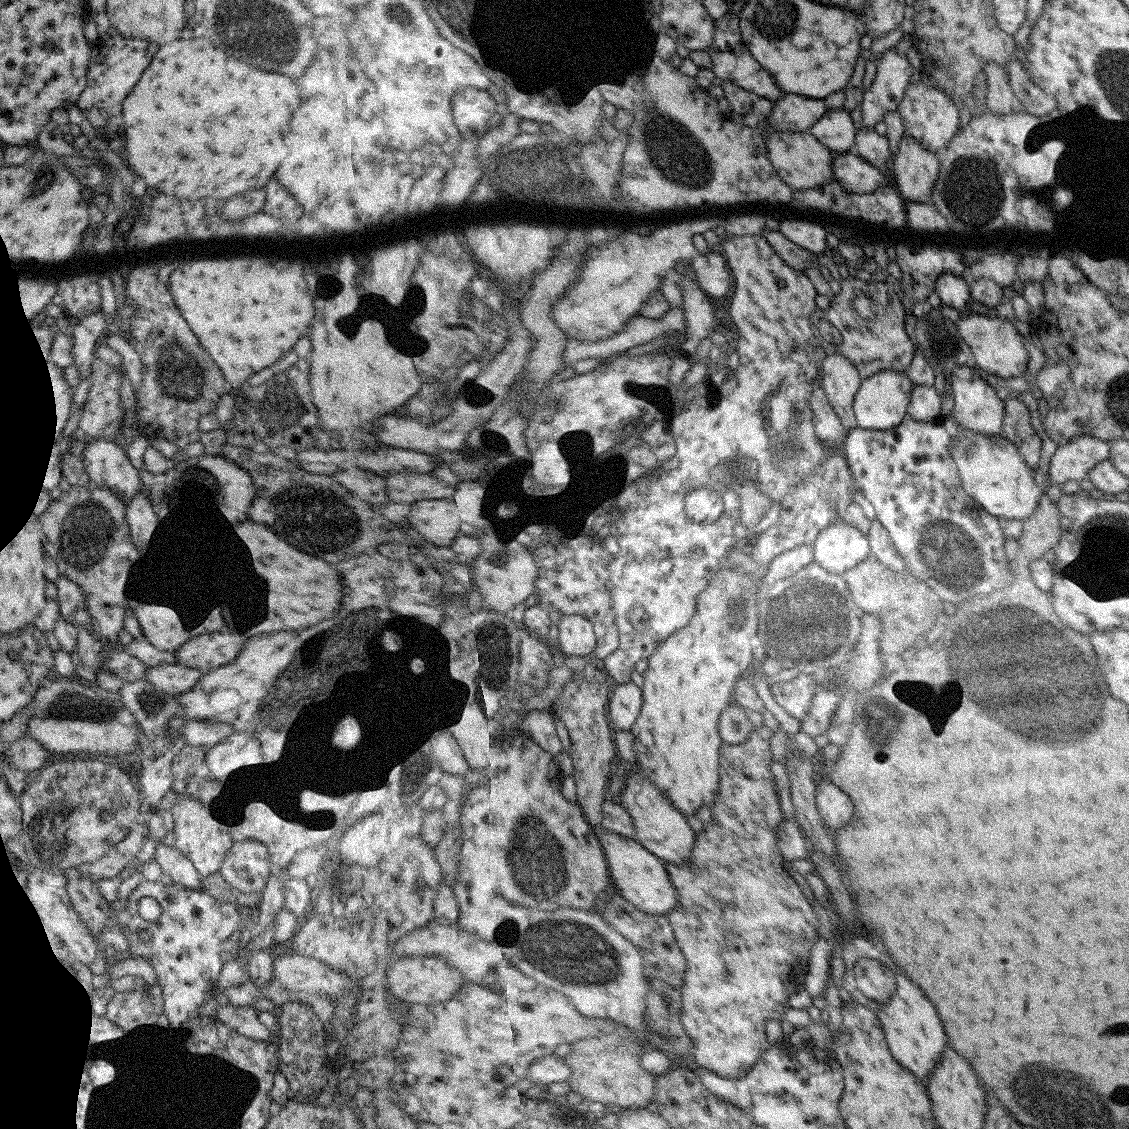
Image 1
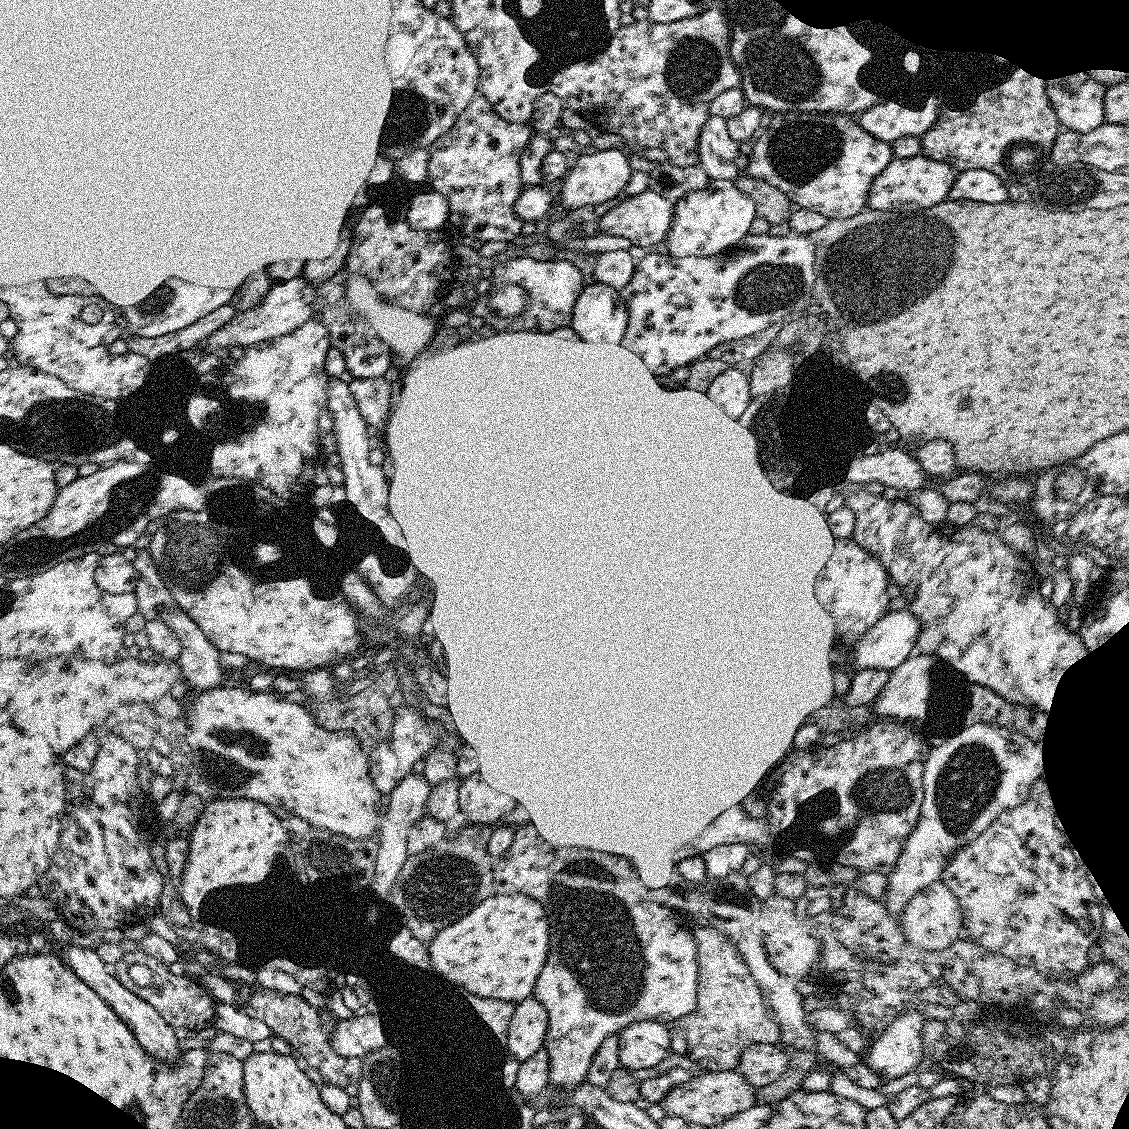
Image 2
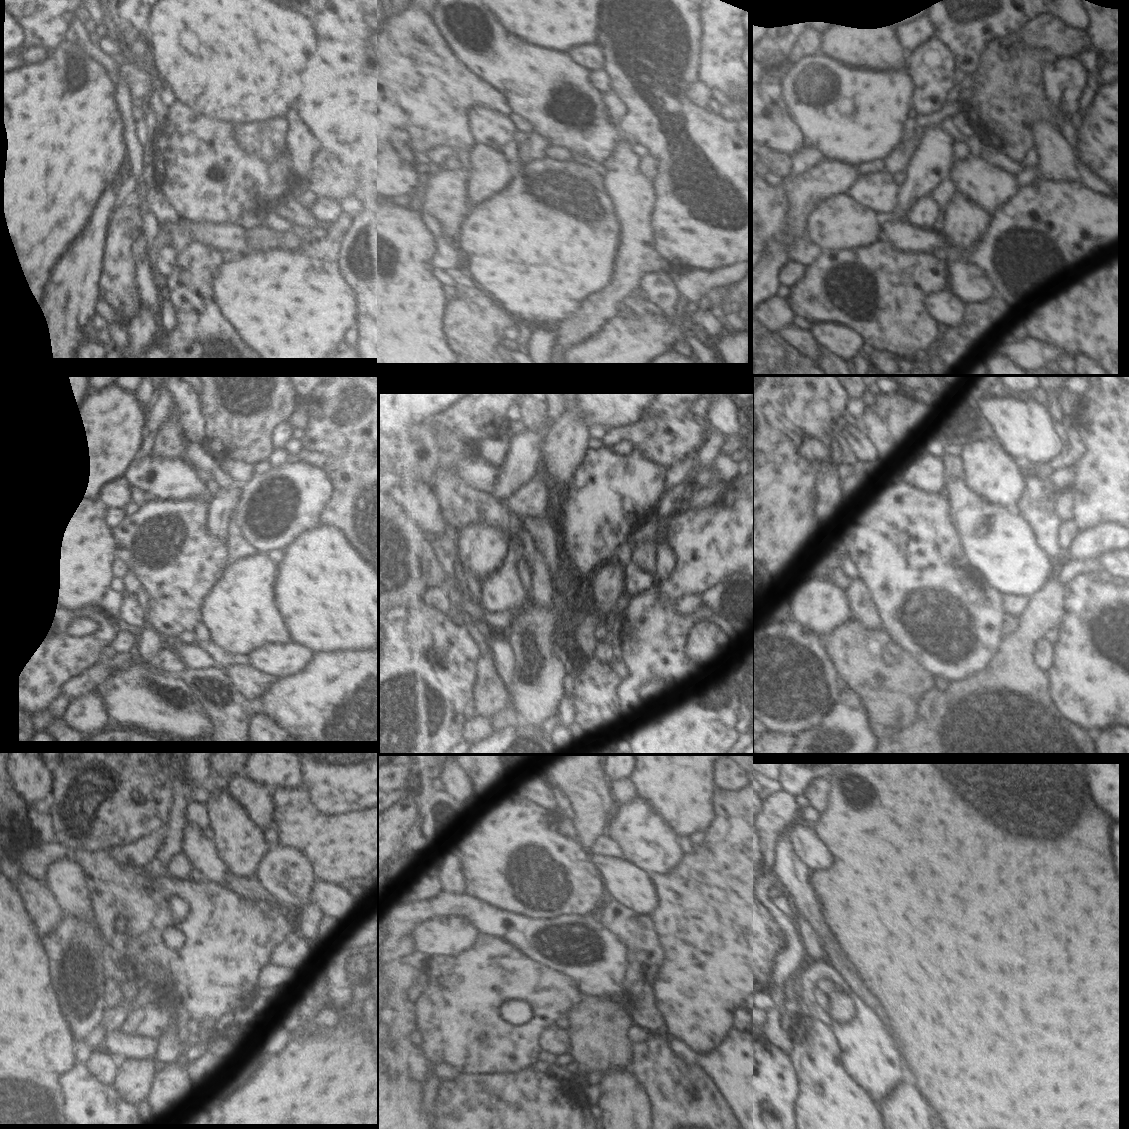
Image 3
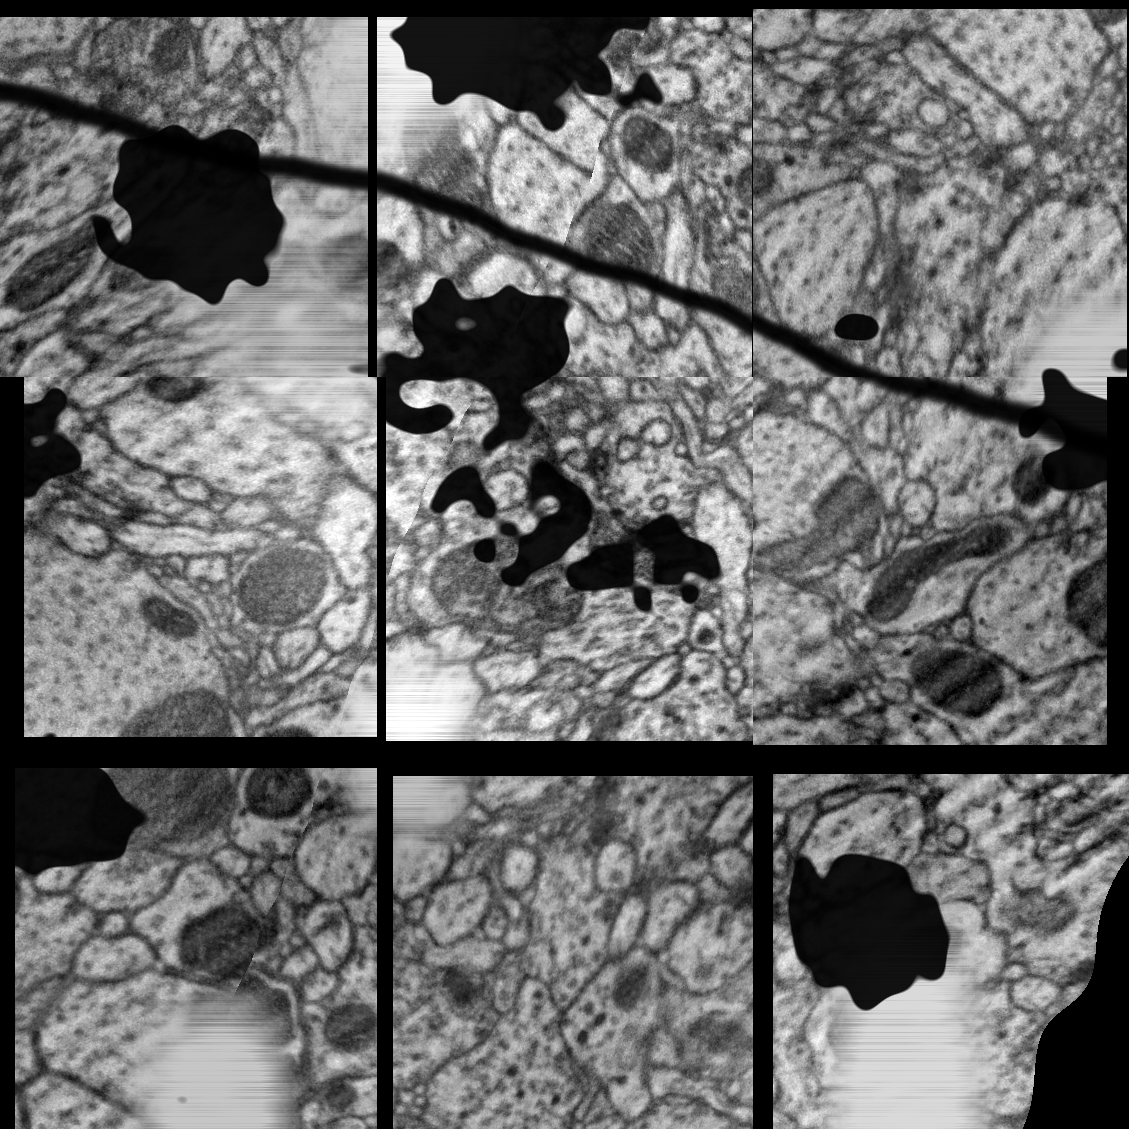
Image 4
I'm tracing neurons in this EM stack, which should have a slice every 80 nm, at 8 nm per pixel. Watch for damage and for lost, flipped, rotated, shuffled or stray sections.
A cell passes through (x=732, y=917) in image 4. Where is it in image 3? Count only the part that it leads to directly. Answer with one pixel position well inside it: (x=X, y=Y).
(x=990, y=186)

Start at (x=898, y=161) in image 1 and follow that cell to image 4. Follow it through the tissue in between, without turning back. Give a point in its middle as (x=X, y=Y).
(x=667, y=908)

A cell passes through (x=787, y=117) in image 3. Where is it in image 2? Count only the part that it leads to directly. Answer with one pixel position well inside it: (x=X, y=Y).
(x=173, y=342)

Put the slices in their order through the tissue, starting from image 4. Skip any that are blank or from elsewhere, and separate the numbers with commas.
4, 2, 1, 3

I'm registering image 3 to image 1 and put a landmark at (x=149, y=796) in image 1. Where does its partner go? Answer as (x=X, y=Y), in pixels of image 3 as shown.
(x=185, y=786)

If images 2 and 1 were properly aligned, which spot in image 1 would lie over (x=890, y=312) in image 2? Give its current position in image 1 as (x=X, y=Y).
(x=972, y=696)

